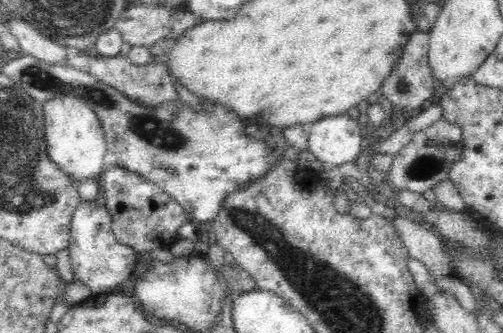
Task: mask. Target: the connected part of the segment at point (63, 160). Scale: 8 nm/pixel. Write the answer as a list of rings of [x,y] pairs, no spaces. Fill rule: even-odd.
[[[70,94],[50,98],[43,103],[43,110],[45,140],[50,161],[75,183],[100,179],[104,171],[107,145],[106,134],[94,110],[88,108],[80,98]]]

